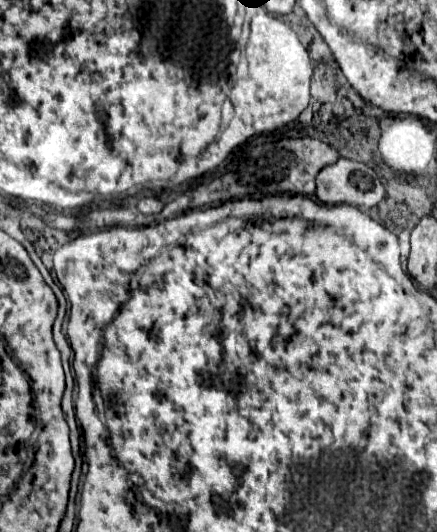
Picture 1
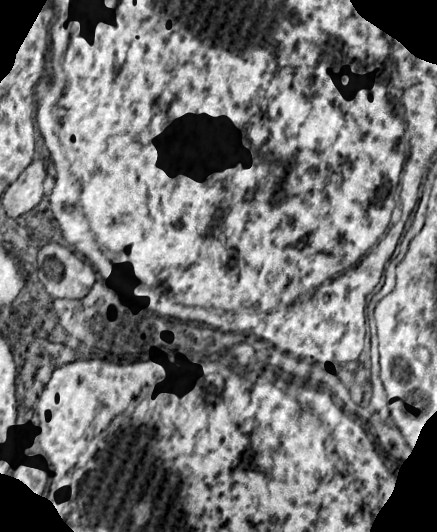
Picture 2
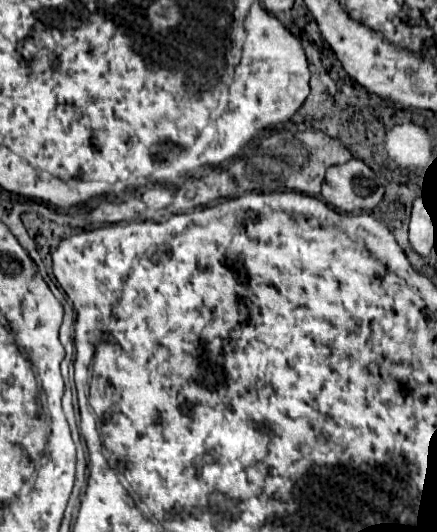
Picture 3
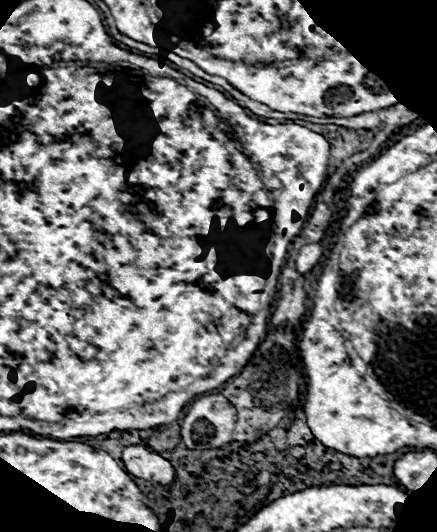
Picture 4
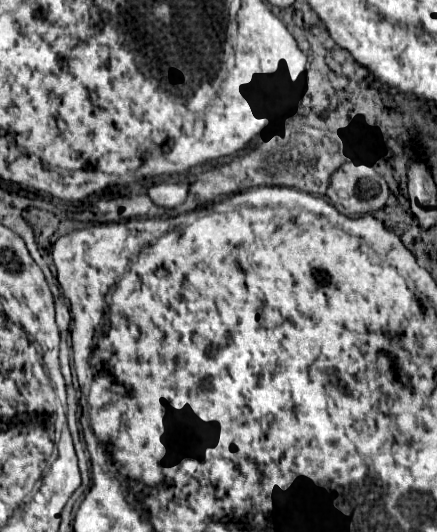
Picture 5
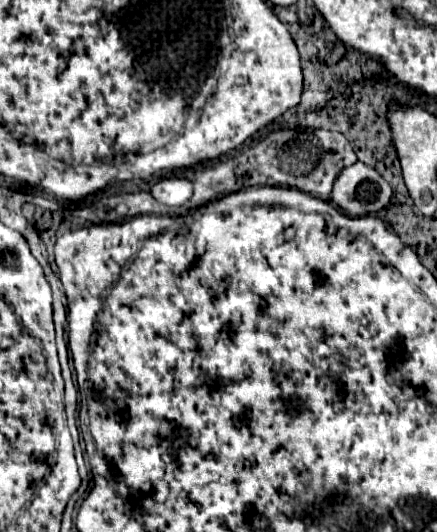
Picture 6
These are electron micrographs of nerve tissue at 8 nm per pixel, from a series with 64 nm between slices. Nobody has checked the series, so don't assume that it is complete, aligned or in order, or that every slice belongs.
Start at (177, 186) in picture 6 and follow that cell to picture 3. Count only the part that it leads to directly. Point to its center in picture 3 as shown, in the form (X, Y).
(157, 200)

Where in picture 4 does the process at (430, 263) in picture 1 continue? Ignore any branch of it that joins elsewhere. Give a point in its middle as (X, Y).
(141, 464)

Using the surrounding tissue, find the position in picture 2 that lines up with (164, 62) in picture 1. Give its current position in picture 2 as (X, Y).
(166, 471)

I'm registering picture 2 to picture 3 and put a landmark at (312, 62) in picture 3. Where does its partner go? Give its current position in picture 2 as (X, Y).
(37, 398)

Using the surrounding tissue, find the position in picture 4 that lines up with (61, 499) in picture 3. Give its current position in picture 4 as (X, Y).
(114, 5)

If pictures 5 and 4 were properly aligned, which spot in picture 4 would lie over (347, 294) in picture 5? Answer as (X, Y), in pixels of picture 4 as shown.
(123, 357)

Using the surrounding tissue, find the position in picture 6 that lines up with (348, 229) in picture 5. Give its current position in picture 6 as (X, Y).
(348, 229)

